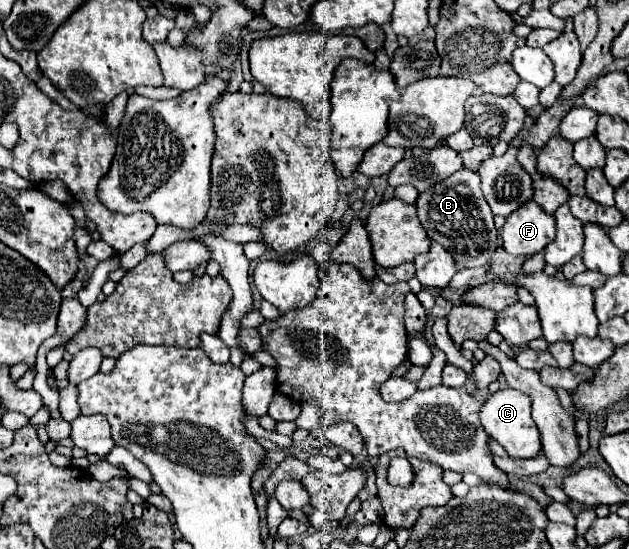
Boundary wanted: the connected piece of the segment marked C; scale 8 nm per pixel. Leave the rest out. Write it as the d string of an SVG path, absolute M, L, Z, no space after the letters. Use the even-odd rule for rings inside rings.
M500 389L484 401L480 411L480 421L484 429L490 433L490 437L494 437L494 441L498 441L510 457L538 457L542 449L540 431L530 411L532 411L530 397L526 397L516 389Z

